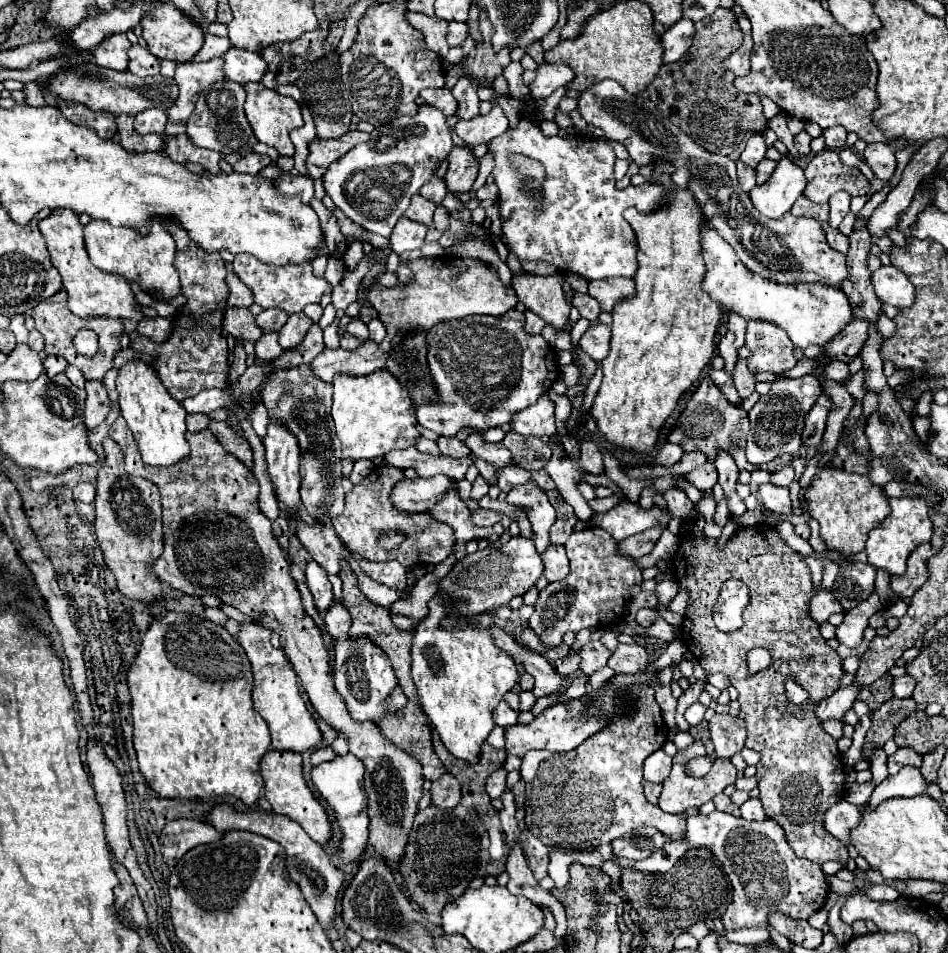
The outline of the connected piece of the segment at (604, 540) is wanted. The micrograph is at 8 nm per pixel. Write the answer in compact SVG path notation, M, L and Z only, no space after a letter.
M592 526L582 532L572 532L564 548L570 560L570 574L562 582L548 584L540 590L534 614L528 620L528 626L546 648L560 646L566 632L576 634L584 628L608 628L620 624L632 588L644 582L636 558L620 558L616 554L618 542L602 528Z

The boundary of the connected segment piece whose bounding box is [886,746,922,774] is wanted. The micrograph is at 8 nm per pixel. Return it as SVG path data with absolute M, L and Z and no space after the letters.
M906 746L898 748L892 756L888 756L886 764L888 764L888 774L896 774L902 766L910 764L910 766L916 766L920 768L920 762L922 762L922 754L914 752L914 750L906 750Z

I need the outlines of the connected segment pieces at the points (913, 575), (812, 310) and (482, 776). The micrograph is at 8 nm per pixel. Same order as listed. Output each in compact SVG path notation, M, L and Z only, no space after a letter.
M930 544L918 546L918 550L914 550L914 554L910 554L910 558L908 558L906 574L902 578L890 578L890 588L894 594L898 594L898 598L908 600L926 582L926 578L928 578L926 562L930 556L932 556Z
M710 224L704 226L702 236L702 252L708 266L708 272L704 276L704 288L728 310L738 312L746 320L758 318L758 320L770 320L784 328L794 342L796 348L804 350L812 344L826 346L830 338L838 336L854 318L850 300L846 294L842 294L840 288L824 286L824 284L776 284L774 280L762 278L754 272L750 272L736 256L732 246L718 236Z
M428 726L432 730L432 744L440 760L444 760L446 766L458 766L458 774L462 780L462 800L456 808L450 810L428 806L416 814L406 846L406 858L400 870L410 886L412 902L428 914L440 914L448 902L458 898L468 888L468 882L472 878L486 874L498 876L506 870L506 858L494 860L488 852L490 836L486 824L500 824L500 820L498 810L494 810L494 806L490 804L490 796L484 790L484 780L496 770L498 762L504 760L504 752L492 748L492 760L478 760L478 764L462 762L444 750L444 744L438 738L434 726Z

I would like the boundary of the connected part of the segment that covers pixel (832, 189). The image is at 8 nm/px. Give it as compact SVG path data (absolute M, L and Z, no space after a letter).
M836 150L818 152L806 166L806 196L812 202L824 204L838 190L846 190L850 196L862 196L870 190L868 180L856 166L846 166L840 162Z

